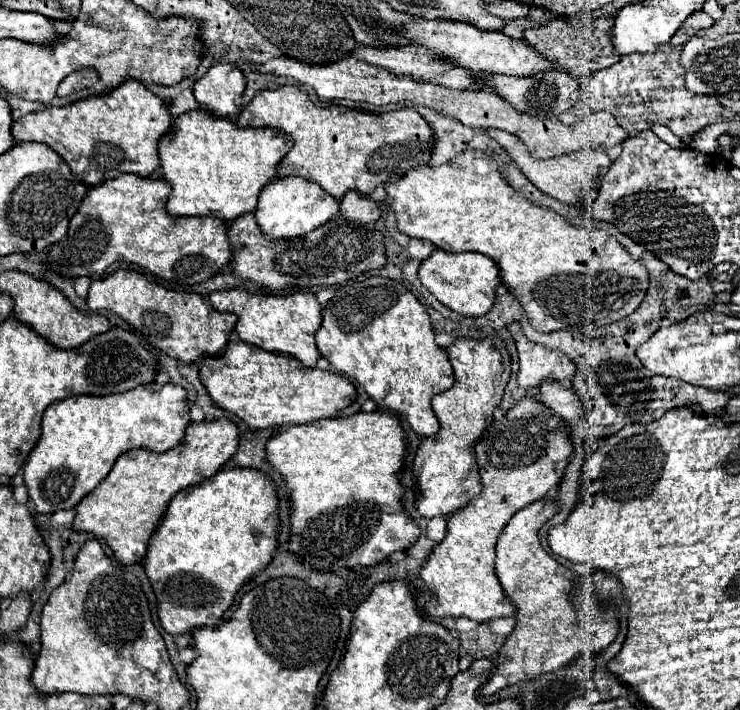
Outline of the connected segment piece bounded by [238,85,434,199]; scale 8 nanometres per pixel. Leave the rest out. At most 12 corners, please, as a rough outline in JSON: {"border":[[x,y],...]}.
{"border":[[258,91],[240,127],[294,141],[280,177],[342,199],[428,165],[434,131],[414,109],[316,105]]}

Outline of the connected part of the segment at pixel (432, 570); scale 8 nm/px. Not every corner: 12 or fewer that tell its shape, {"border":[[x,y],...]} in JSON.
{"border":[[534,397],[476,443],[482,491],[420,577],[430,617],[516,613],[494,547],[560,483],[566,423]]}

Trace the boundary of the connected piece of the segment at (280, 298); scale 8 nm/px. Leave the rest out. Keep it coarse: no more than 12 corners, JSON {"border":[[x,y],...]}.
{"border":[[214,291],[216,311],[264,351],[316,367],[322,307],[312,291]]}

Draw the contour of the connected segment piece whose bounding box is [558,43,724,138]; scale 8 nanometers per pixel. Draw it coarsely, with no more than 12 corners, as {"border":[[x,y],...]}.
{"border":[[682,47],[630,53],[582,77],[574,125],[616,115],[630,137],[679,138],[720,121],[716,96],[686,87]]}

